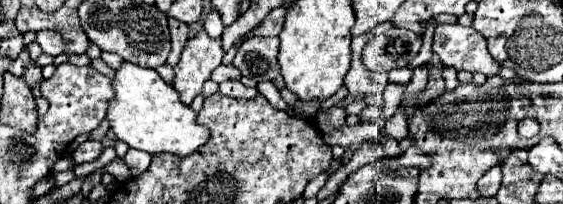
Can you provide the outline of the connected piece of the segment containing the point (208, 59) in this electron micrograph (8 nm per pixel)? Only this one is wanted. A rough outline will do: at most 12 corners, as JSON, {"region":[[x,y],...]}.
{"region":[[204,30],[186,42],[174,88],[192,104],[220,66],[222,40]]}

